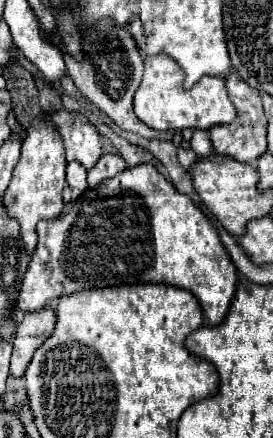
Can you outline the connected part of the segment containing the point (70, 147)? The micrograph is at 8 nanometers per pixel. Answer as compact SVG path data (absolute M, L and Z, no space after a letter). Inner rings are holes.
M68 111L50 113L50 123L62 137L66 159L80 161L86 169L90 169L102 155L102 141L94 125L82 117Z

